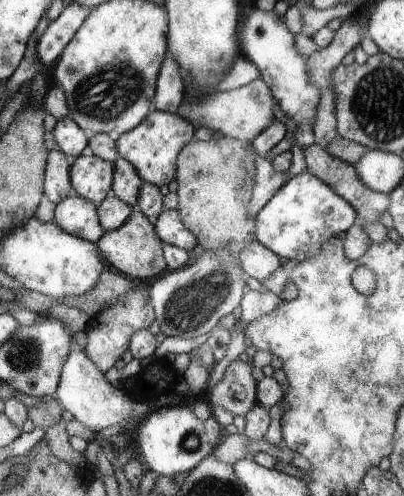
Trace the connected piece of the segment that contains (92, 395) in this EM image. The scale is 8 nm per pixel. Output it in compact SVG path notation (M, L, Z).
M84 351L70 352L61 370L61 384L50 398L58 400L62 408L84 424L88 433L97 434L108 426L126 422L128 418L143 418L147 414L145 404L132 400L126 389L114 388Z

